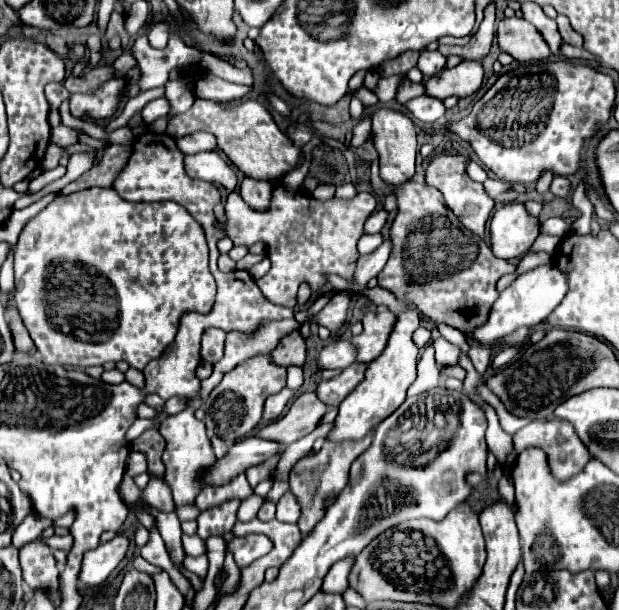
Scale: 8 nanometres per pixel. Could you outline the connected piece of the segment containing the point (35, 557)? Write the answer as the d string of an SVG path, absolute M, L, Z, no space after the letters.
M29 542L19 550L23 582L27 590L47 590L49 594L57 594L59 590L59 570L55 566L55 558L51 548L43 542Z

